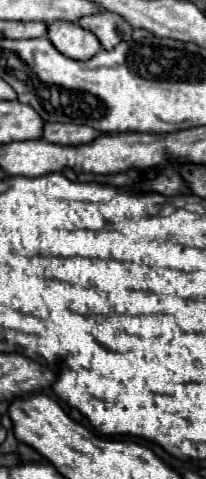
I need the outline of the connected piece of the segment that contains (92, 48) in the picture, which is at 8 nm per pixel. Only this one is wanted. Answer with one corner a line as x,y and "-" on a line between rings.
53,21
49,23
49,41
57,47
57,51
61,51
63,55
77,59
77,61
89,61
93,55
97,55
103,47
99,43
99,39
79,27
77,23
67,23
67,21

